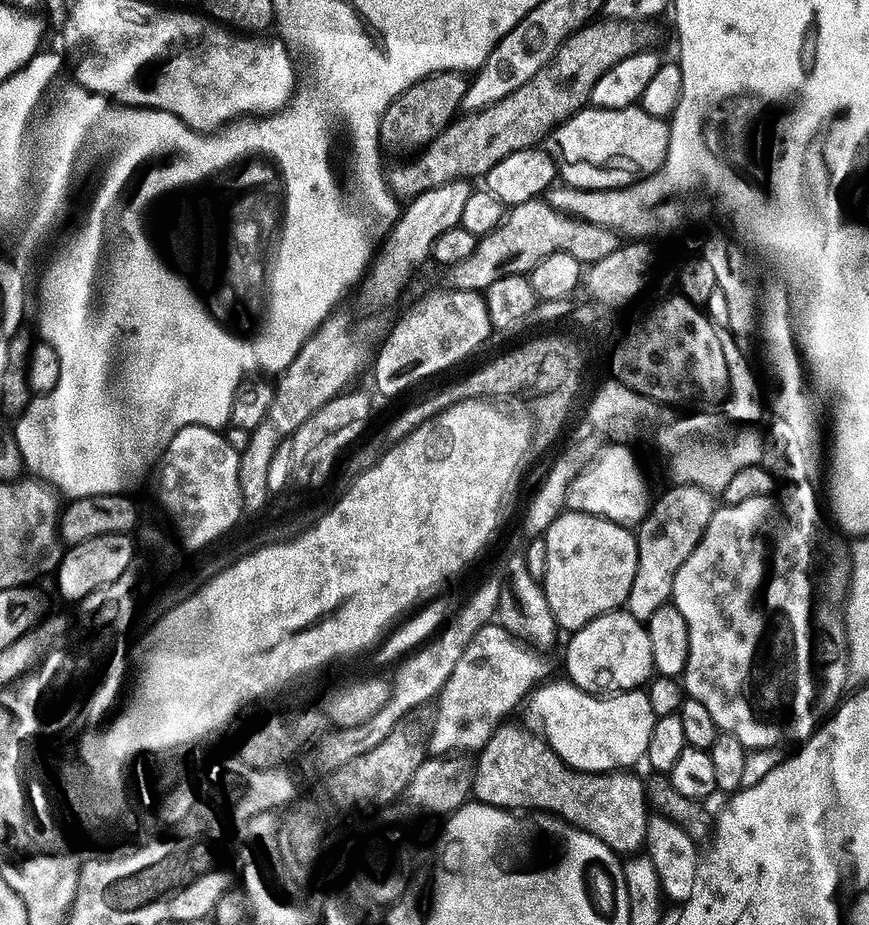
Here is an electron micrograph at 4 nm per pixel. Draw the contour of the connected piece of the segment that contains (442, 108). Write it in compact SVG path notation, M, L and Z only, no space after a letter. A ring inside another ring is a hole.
M437 72L434 76L420 80L386 110L382 118L381 145L385 149L397 148L400 152L408 153L427 149L461 113L469 83L469 77L458 72Z

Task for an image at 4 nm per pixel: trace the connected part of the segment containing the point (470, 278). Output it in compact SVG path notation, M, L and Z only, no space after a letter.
M542 198L515 205L509 212L510 216L505 215L502 222L479 241L470 258L451 269L452 288L484 294L499 280L501 283L509 276L531 274L542 261L556 253L567 253L581 265L591 266L614 254L622 245L619 233L559 212Z

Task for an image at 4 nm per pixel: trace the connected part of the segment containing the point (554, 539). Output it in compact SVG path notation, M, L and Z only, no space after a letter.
M565 511L544 532L546 572L542 587L559 629L574 633L594 618L623 609L639 572L639 541L631 529L584 512Z

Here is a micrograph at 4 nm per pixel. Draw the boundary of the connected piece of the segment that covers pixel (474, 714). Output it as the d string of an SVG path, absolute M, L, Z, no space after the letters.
M498 622L482 628L438 698L440 710L436 712L433 743L444 752L482 752L511 710L541 683L544 660L539 655L543 656Z

